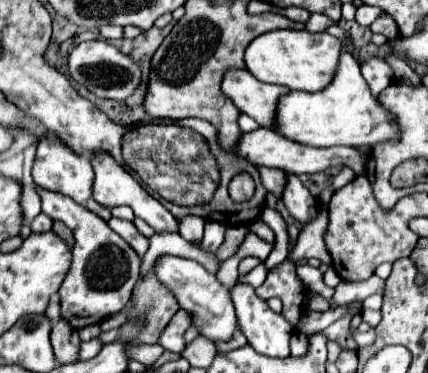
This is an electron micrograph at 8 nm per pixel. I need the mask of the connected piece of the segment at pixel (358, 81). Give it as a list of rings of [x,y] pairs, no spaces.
[[[333,25],[326,30],[335,35],[341,41],[341,55],[339,65],[335,69],[335,75],[331,83],[315,93],[307,91],[289,91],[287,95],[279,97],[277,111],[275,111],[275,125],[273,131],[279,135],[297,141],[301,145],[311,147],[333,147],[333,145],[347,145],[347,147],[359,147],[359,145],[377,145],[381,141],[395,139],[399,135],[395,119],[381,109],[381,103],[373,99],[355,57],[347,49],[349,31],[341,29],[339,25]]]

